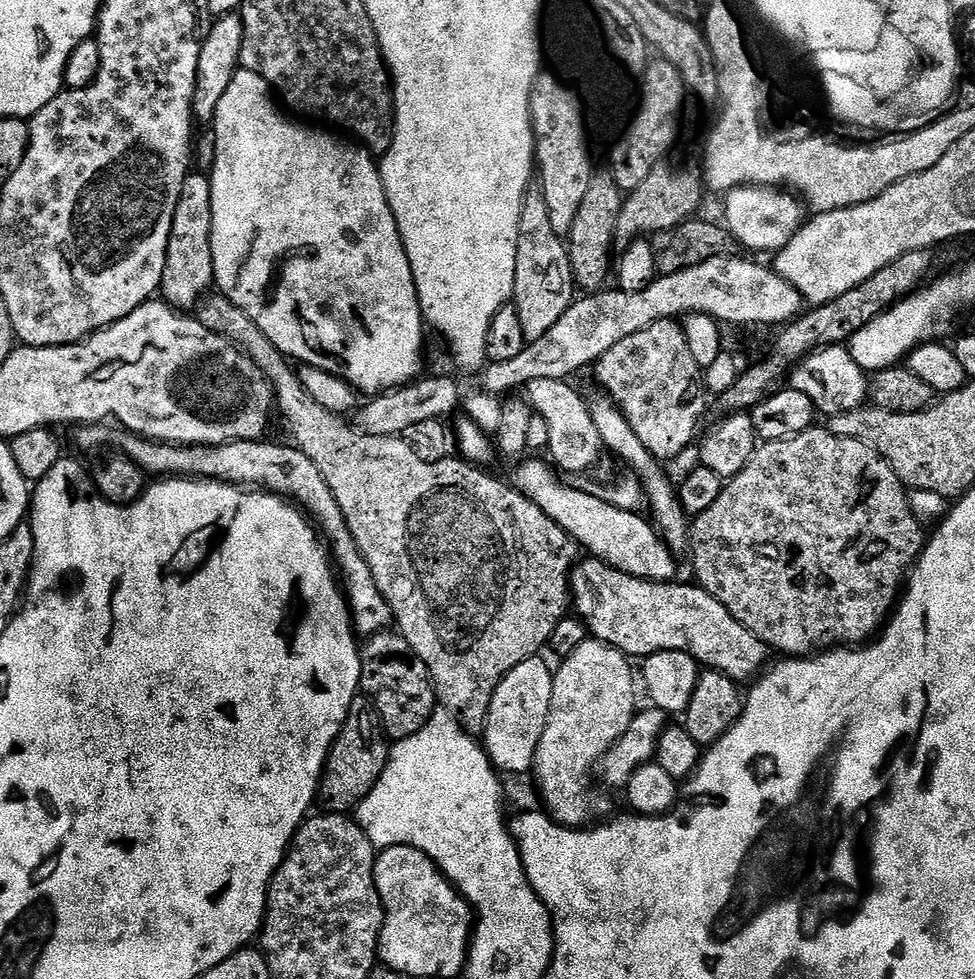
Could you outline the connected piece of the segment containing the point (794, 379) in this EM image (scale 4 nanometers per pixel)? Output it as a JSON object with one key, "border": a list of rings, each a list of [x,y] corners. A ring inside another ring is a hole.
{"border":[[[847,347],[821,348],[792,369],[790,388],[793,392],[804,392],[817,413],[824,415],[825,412],[825,417],[831,418],[865,407],[870,396],[870,376],[862,366],[858,366],[858,362],[854,362]]]}

